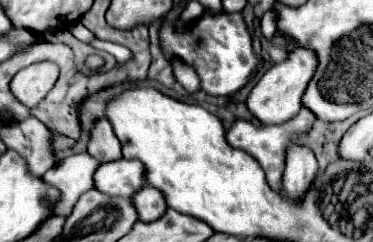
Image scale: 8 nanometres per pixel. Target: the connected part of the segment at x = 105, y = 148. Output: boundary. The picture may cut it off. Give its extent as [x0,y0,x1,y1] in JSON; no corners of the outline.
[88,118,122,162]

